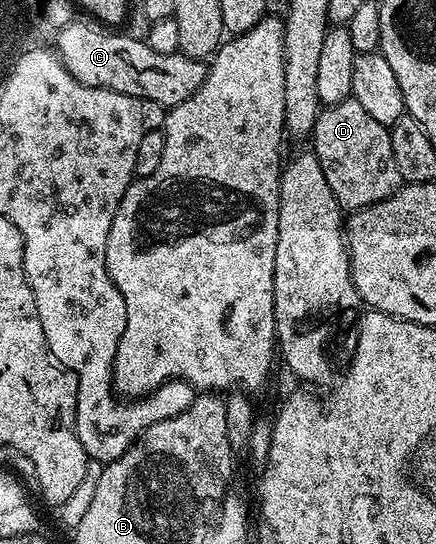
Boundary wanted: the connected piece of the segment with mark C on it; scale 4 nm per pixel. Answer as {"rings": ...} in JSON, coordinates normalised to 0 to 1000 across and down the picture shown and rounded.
{"rings":[[[165,35],[156,46],[140,50],[124,63],[124,96],[133,97],[135,110],[154,125],[158,138],[167,138],[167,145],[177,145],[204,160],[257,164],[278,175],[296,175],[298,178],[330,178],[376,197],[390,197],[433,182],[433,175],[443,175],[452,167],[452,160],[461,160],[475,136],[475,119],[459,107],[429,105],[413,96],[360,101],[360,94],[351,94],[351,86],[342,86],[335,74],[319,70],[317,75],[310,68],[289,68],[287,63],[273,61],[282,57],[266,57],[232,39],[181,37]]]}

